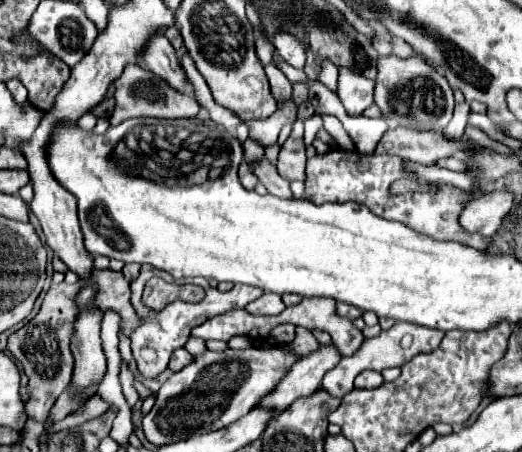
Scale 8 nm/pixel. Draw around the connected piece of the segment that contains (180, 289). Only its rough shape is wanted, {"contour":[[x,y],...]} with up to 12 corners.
{"contour":[[152,277],[142,303],[162,311],[174,301],[198,303],[204,289],[198,285],[166,283]]}

